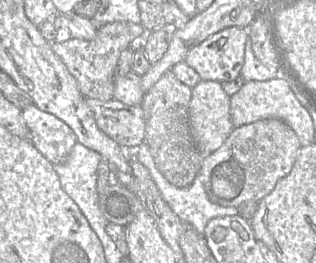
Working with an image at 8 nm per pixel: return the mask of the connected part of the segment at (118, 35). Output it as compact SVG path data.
M112 22L98 28L91 40L70 38L62 43L55 41L50 43L53 52L75 78L81 94L85 98L107 102L113 99L115 68L121 52L126 48L136 47L144 39L146 33L141 24Z

